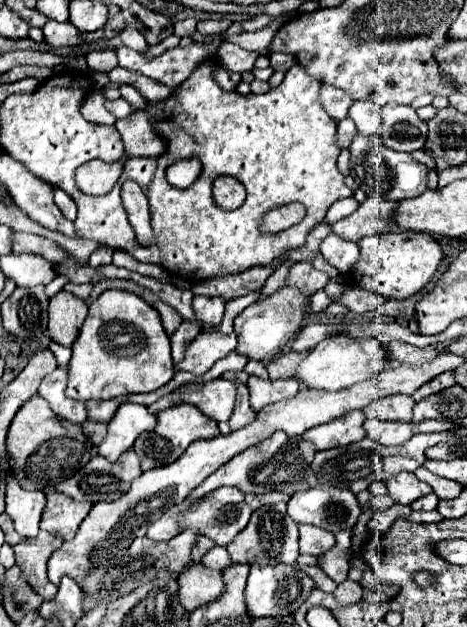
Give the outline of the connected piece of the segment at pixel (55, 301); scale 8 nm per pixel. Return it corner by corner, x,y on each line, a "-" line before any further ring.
57,292
49,302
49,336
63,346
71,346
87,316
87,304
71,292

